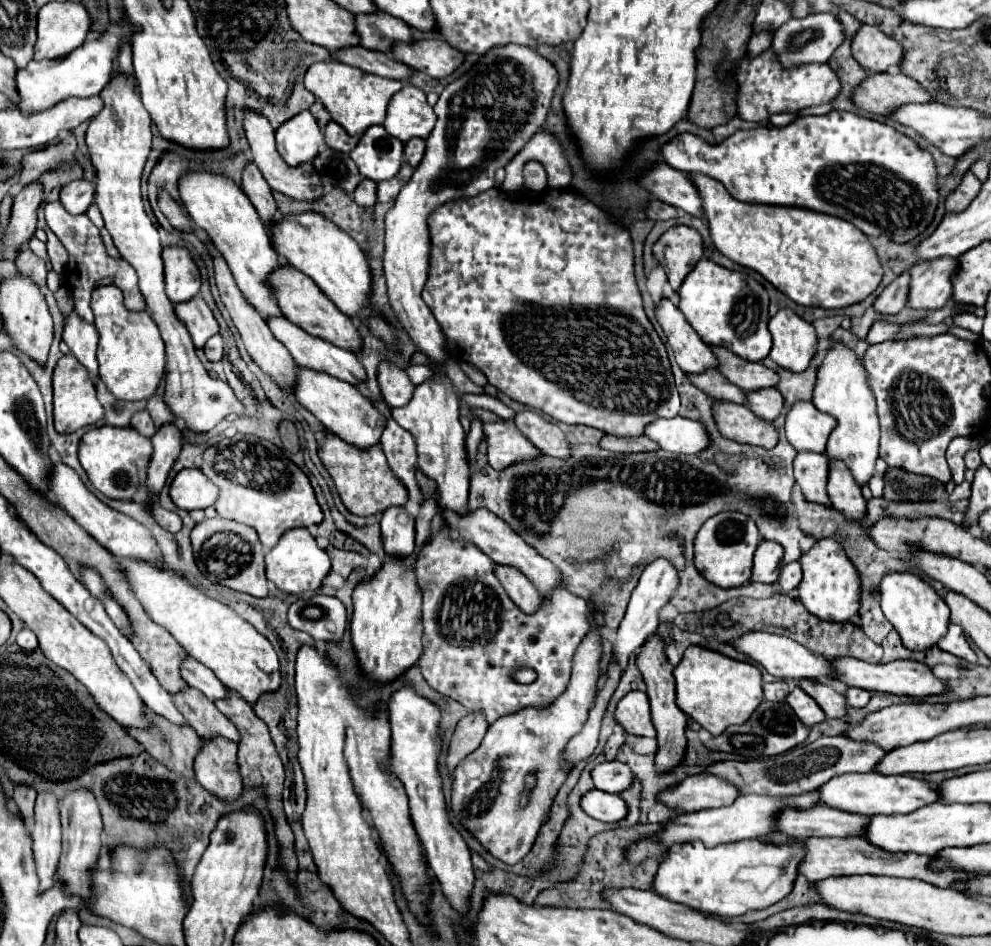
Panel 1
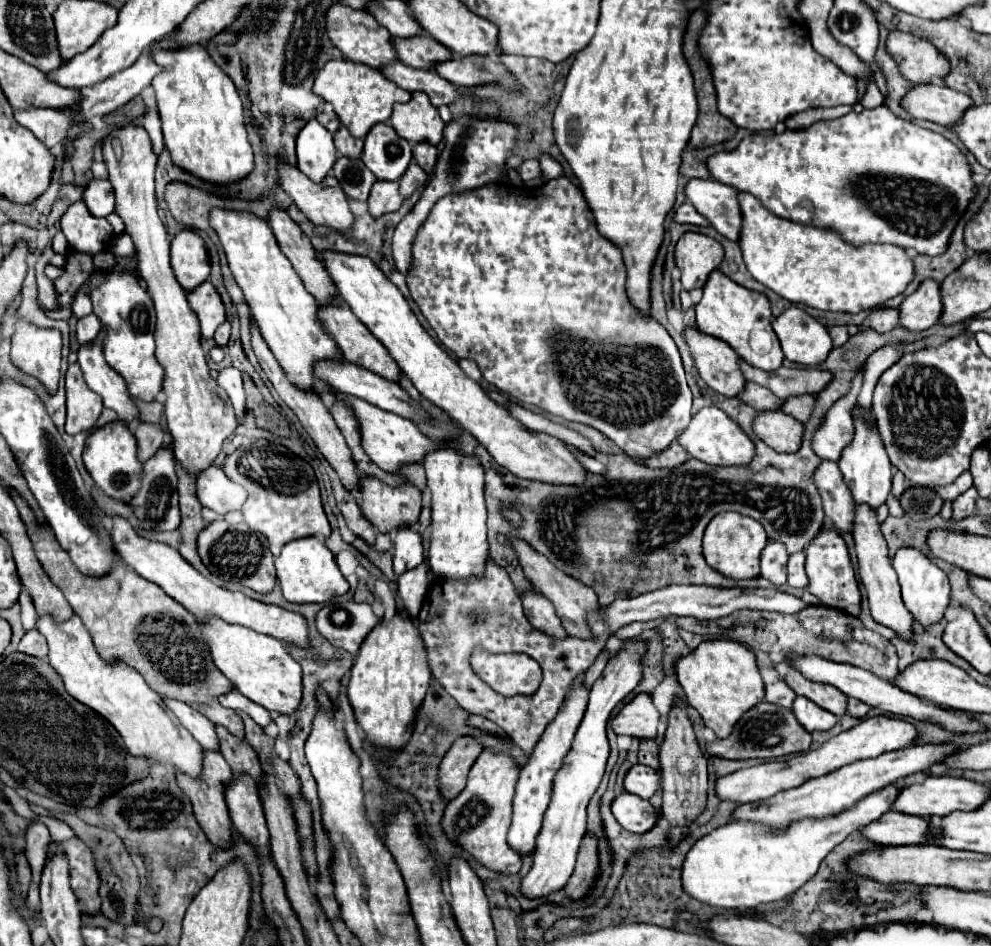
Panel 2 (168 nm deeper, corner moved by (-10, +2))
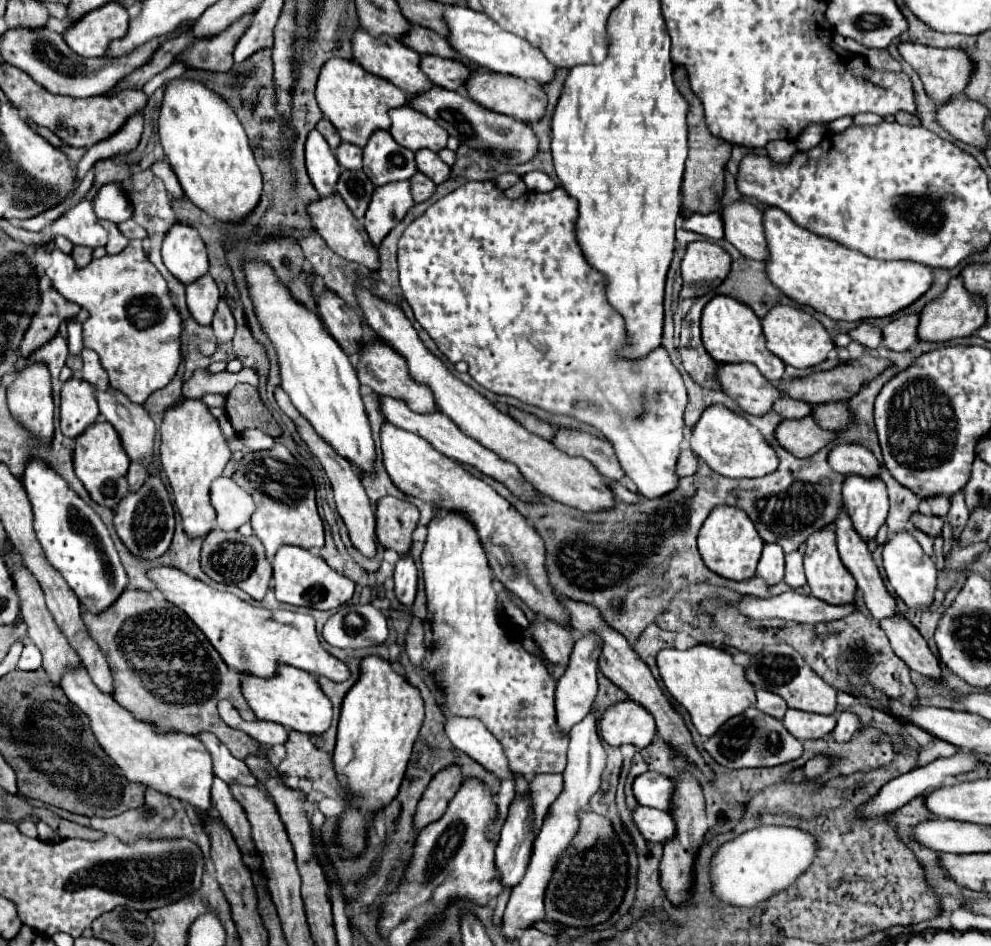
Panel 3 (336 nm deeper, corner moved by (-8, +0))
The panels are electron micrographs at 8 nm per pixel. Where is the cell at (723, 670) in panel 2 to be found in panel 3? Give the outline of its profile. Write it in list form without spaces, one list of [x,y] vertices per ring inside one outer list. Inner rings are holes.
[[[697,644],[689,650],[667,648],[657,654],[657,668],[669,694],[685,706],[693,726],[703,738],[709,738],[719,726],[755,704],[755,688],[745,682],[743,668],[737,666],[729,652],[707,644]]]

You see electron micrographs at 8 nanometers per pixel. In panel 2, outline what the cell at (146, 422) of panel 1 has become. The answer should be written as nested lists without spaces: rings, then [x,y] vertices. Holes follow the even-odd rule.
[[[141,422],[139,428],[135,430],[135,438],[139,442],[139,460],[145,462],[149,460],[157,448],[163,444],[163,430],[159,424],[151,422]]]

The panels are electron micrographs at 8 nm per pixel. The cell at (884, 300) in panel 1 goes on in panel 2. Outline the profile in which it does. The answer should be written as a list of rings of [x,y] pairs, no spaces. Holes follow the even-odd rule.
[[[877,308],[869,314],[869,324],[877,332],[889,332],[899,324],[899,310],[897,308]]]

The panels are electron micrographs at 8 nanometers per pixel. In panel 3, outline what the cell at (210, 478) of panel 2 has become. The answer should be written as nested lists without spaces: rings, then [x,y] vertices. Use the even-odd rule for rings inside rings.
[[[227,476],[213,480],[211,502],[217,510],[217,528],[225,532],[239,530],[255,512],[253,498]]]

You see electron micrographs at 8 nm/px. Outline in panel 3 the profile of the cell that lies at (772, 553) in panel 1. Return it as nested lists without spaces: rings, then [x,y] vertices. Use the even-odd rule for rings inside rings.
[[[765,544],[759,566],[757,566],[757,576],[761,576],[767,586],[773,586],[783,580],[783,570],[785,570],[785,554],[781,546],[777,544]]]

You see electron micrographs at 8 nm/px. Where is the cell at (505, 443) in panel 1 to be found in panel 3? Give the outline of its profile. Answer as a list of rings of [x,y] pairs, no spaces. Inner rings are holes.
[[[361,292],[361,310],[365,310],[365,318],[369,326],[387,342],[395,352],[399,352],[411,370],[413,380],[419,380],[427,386],[431,386],[437,406],[443,414],[447,414],[465,434],[479,440],[485,448],[495,450],[495,454],[507,462],[513,462],[527,482],[533,482],[537,490],[555,502],[561,502],[565,506],[583,510],[583,512],[603,512],[611,510],[615,506],[615,496],[609,488],[609,480],[599,474],[599,470],[585,458],[573,458],[555,448],[551,442],[527,432],[517,420],[513,420],[509,414],[495,408],[487,398],[483,398],[479,392],[475,392],[471,386],[463,384],[459,378],[455,378],[445,364],[433,356],[423,342],[419,340],[415,328],[405,318],[397,306],[385,306],[385,302],[377,302],[377,296]]]

